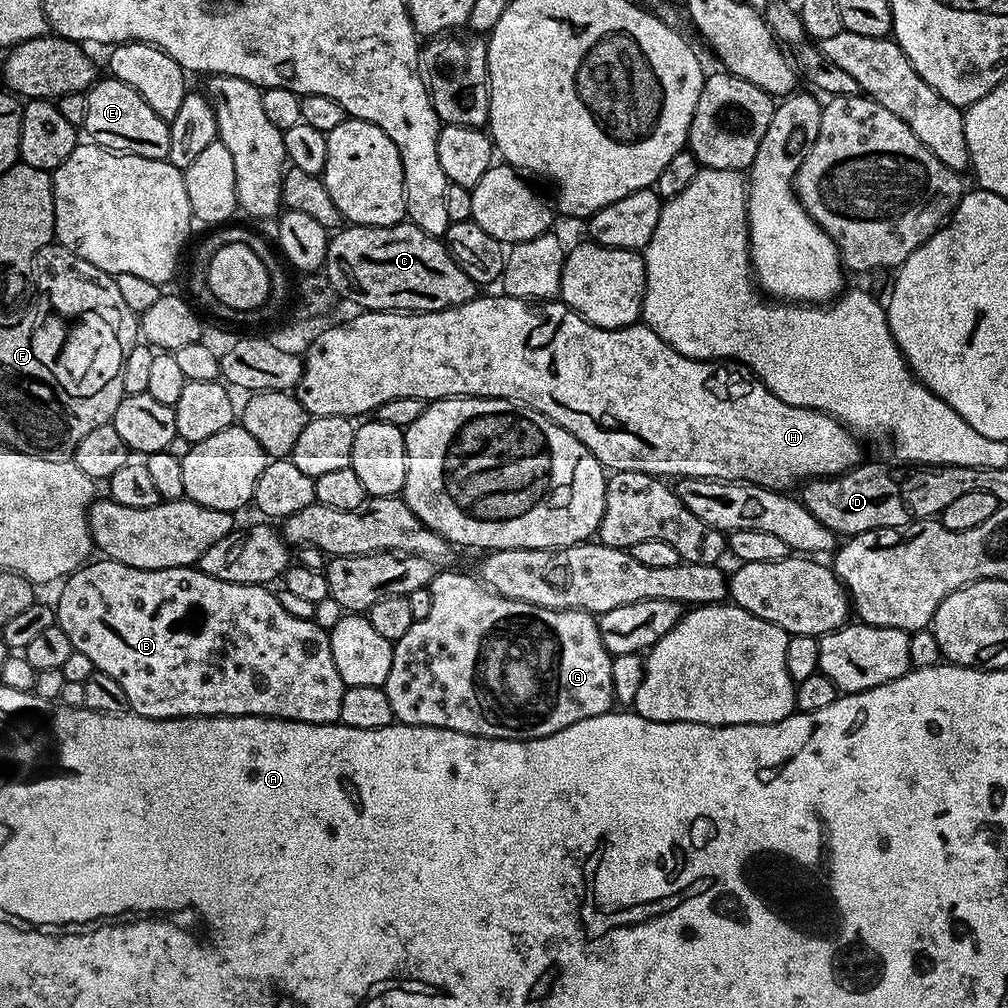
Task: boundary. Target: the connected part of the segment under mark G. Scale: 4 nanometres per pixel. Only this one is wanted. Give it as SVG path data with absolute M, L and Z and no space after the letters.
M437 571L436 577L428 585L427 595L432 595L428 604L428 613L424 617L413 619L410 630L395 641L390 662L390 674L384 683L386 698L390 698L390 710L394 710L396 720L402 724L413 724L415 728L445 728L471 736L485 736L491 740L537 740L546 738L574 722L582 722L586 718L600 716L603 712L613 711L612 683L610 682L610 666L612 655L602 646L600 625L597 617L590 612L580 612L576 608L543 608L530 602L518 602L500 596L485 588L475 575L467 576L464 572Z

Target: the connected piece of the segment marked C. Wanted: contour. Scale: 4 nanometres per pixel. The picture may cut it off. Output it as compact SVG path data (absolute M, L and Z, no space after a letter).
M411 222L377 228L369 224L341 227L329 239L322 272L328 276L337 297L344 299L345 296L350 303L357 304L357 309L370 312L441 312L462 306L478 295L478 285L461 270L458 262L454 262L443 239L418 230Z

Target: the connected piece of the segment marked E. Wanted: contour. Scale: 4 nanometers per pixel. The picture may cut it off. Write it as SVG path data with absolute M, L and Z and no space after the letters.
M115 78L97 79L92 87L87 89L86 95L86 122L83 131L88 132L87 139L96 144L99 148L109 148L111 152L122 152L125 156L141 156L142 158L154 158L155 160L167 160L170 154L170 130L169 121L158 118L150 106L126 82Z

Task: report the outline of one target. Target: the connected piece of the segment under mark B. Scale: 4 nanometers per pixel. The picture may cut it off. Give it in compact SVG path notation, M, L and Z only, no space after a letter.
M107 558L99 559L100 560L93 559L91 562L85 563L63 581L62 587L64 587L64 589L61 590L60 597L54 600L56 624L66 634L66 638L70 638L73 649L82 654L86 654L86 658L90 658L90 662L95 671L105 672L107 676L114 678L114 682L118 682L118 686L122 686L122 690L128 699L127 707L129 709L133 708L138 715L149 716L152 720L173 720L173 722L179 721L181 718L191 718L194 716L271 716L273 720L297 720L303 724L334 724L339 721L340 711L342 710L342 694L344 693L346 685L342 682L342 678L334 666L334 654L330 650L328 632L323 628L319 628L319 626L316 625L315 619L303 620L302 618L294 618L294 614L290 614L290 610L286 610L282 606L279 595L277 595L275 591L273 593L267 592L270 590L262 584L222 582L200 571L196 566L190 568L167 568L166 570L138 570L134 566L126 566L117 560Z

